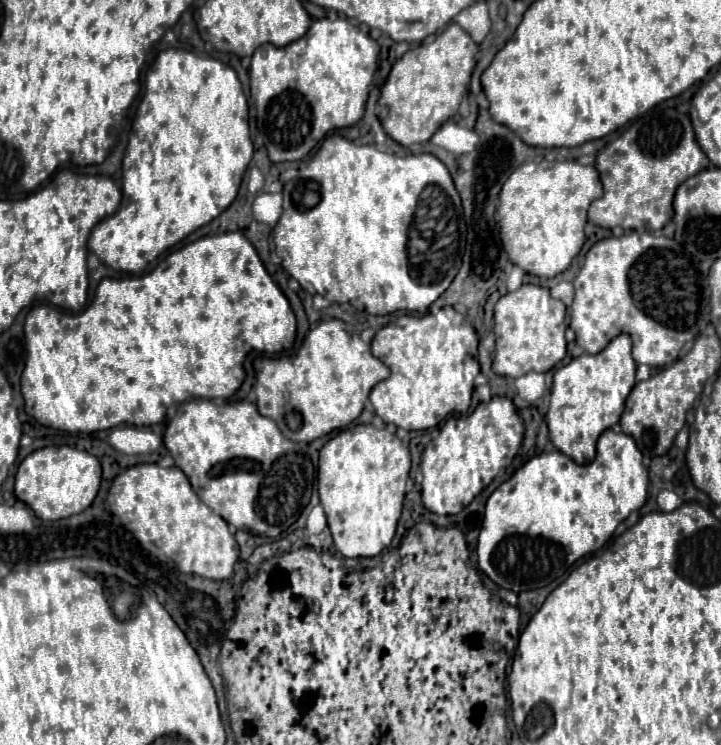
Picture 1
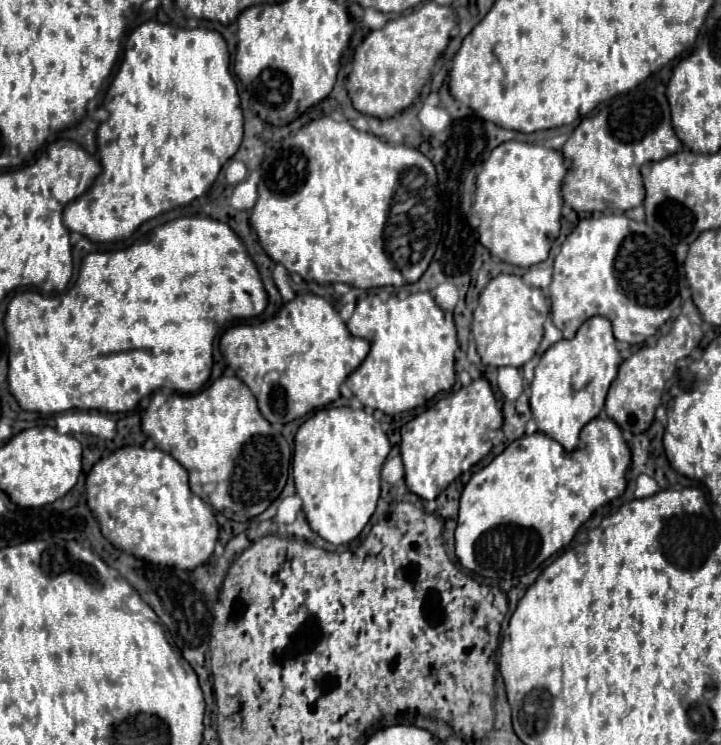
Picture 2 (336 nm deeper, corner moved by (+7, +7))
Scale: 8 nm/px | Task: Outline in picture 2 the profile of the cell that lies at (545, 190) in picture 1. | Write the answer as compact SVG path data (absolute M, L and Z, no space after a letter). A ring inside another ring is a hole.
M507 141L491 151L477 177L473 209L481 219L479 241L493 257L523 269L547 259L561 229L561 185L565 175L563 155L543 145Z

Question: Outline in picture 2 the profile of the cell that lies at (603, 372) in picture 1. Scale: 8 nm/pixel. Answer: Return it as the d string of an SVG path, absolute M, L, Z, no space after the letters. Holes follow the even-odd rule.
M605 317L587 319L573 339L551 345L535 367L535 379L531 383L531 413L539 431L561 443L565 451L575 451L581 429L603 409L621 361L611 321Z

